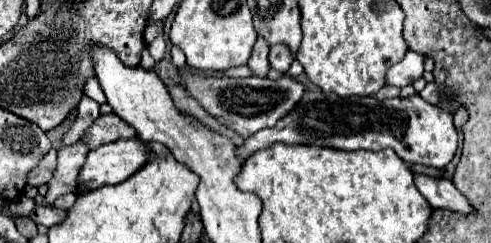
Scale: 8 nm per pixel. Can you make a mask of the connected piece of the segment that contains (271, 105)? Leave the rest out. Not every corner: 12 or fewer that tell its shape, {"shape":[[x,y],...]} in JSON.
{"shape":[[172,46],[180,86],[242,138],[272,128],[306,88],[290,76],[190,72]]}

